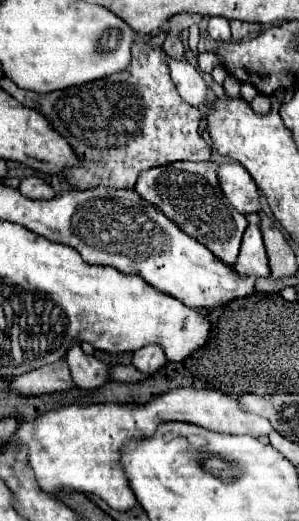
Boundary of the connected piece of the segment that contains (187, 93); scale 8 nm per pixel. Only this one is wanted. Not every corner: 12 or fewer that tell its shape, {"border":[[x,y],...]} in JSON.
{"border":[[167,58],[179,96],[207,104],[209,86],[187,60]]}

